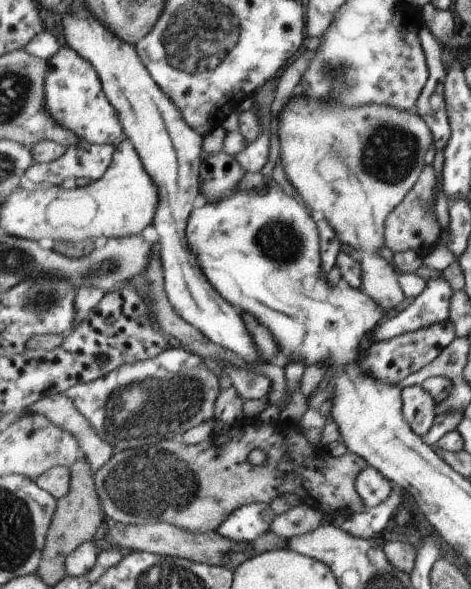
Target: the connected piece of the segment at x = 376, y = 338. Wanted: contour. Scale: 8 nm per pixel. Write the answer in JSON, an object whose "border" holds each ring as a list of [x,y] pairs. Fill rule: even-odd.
{"border":[[[444,278],[427,279],[427,281],[428,286],[412,304],[383,321],[375,332],[371,333],[369,343],[390,340],[450,319],[453,291],[449,283]]]}

